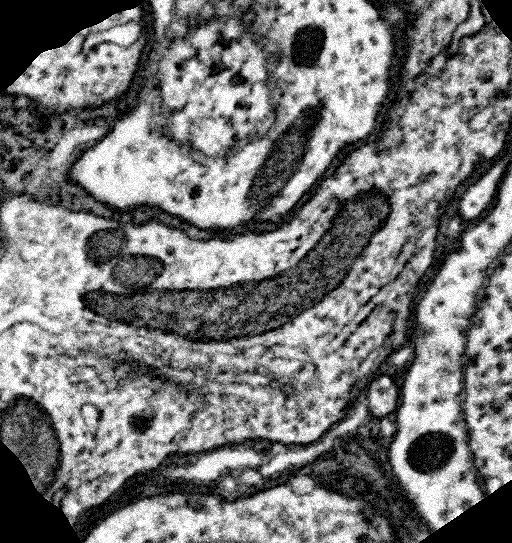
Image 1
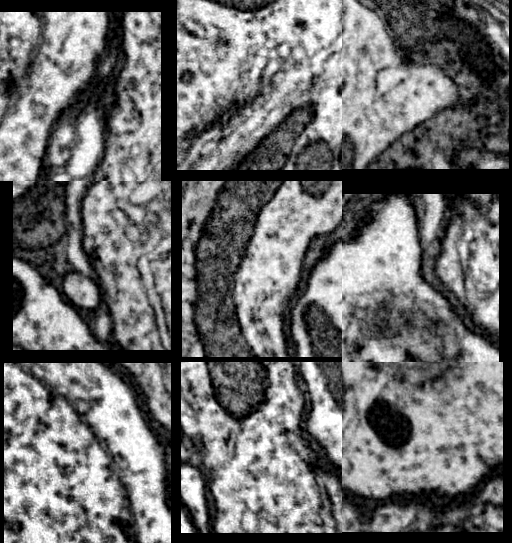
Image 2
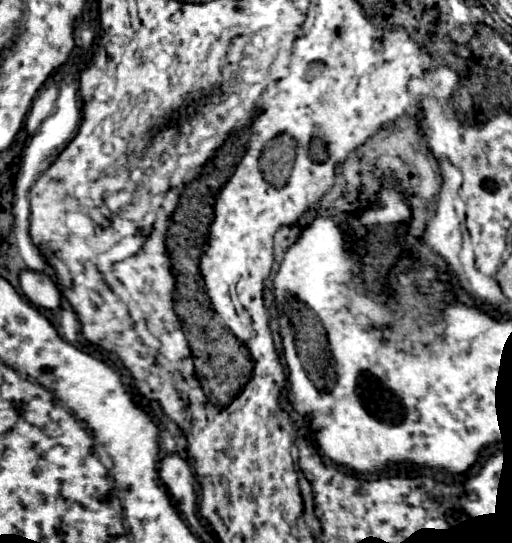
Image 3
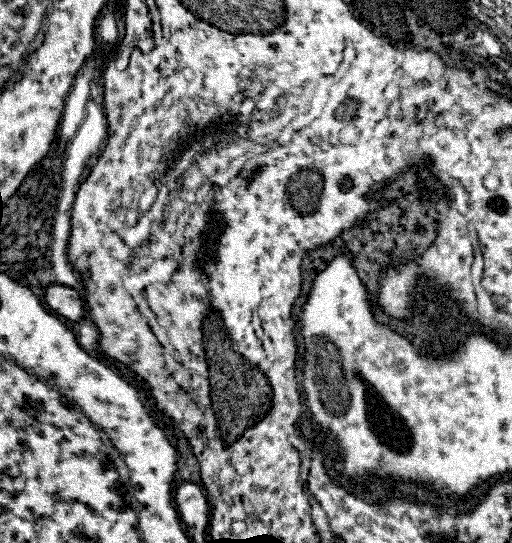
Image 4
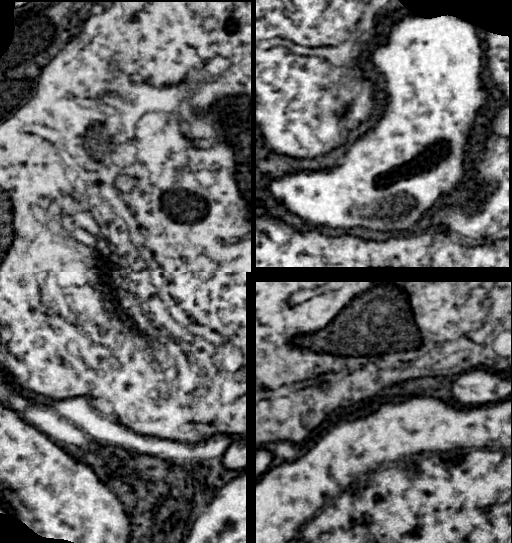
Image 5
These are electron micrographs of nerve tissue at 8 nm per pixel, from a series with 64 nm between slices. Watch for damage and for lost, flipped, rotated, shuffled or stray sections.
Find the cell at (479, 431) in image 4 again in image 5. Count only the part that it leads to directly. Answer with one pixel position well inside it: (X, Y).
(434, 62)

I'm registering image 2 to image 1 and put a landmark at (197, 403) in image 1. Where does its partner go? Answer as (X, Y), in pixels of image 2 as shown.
(154, 159)

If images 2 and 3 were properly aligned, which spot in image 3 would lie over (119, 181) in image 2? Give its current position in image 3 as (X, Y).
(69, 175)

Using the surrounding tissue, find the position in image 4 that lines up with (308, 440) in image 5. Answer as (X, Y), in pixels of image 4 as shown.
(109, 356)

